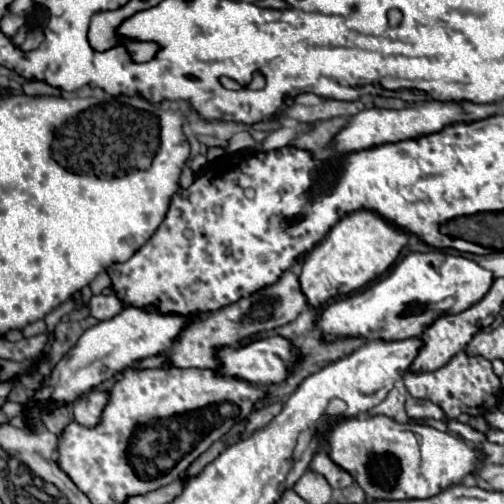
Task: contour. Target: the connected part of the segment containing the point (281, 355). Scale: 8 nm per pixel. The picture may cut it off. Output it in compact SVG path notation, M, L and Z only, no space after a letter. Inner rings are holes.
M282 336L256 340L256 342L248 344L246 348L238 348L238 350L222 348L222 352L220 352L222 366L218 372L224 376L238 376L242 380L248 380L248 382L254 382L260 386L272 386L272 384L284 382L284 378L288 378L288 362L292 362L292 350L296 350L292 346L292 342Z

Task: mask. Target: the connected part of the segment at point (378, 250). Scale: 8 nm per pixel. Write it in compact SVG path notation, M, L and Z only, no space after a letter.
M358 210L340 218L328 236L306 256L300 268L300 288L310 308L320 308L334 296L350 294L380 274L384 274L398 258L402 246L408 242L408 234L388 224L370 210Z

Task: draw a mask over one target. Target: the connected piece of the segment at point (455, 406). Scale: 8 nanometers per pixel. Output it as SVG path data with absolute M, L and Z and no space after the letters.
M466 352L456 354L446 366L442 366L440 370L434 372L418 372L412 374L408 372L404 376L406 380L406 388L414 398L422 398L422 400L430 400L434 404L438 404L450 418L456 418L460 414L470 414L470 416L478 416L484 414L492 408L496 408L498 400L500 400L500 380L498 376L492 372L492 364L490 360L482 358L482 356L466 356Z

